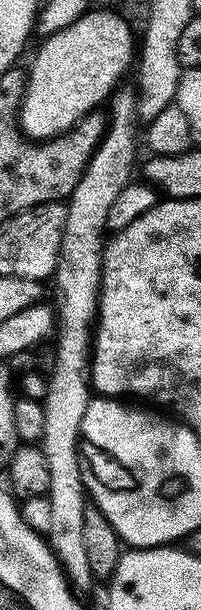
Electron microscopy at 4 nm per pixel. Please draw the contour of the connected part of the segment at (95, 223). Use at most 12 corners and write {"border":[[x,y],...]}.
{"border":[[114,91],[105,137],[65,211],[55,351],[44,401],[49,547],[74,589],[79,451],[107,229],[134,179],[137,93]]}

